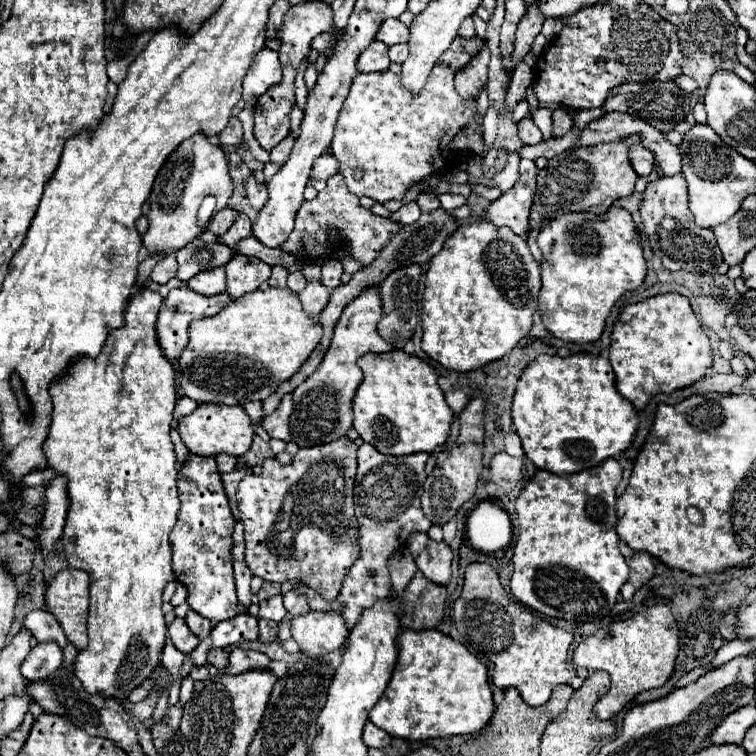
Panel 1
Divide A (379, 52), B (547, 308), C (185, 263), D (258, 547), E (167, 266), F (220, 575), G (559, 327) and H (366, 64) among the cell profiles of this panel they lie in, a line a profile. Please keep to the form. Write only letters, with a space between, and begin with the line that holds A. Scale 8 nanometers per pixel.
A H
B G
C
D
E
F

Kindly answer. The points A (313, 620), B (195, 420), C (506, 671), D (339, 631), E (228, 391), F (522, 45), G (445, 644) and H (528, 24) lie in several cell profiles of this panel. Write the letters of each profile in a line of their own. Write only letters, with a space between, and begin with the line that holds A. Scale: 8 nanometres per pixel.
A D
B
C
E
F H
G

